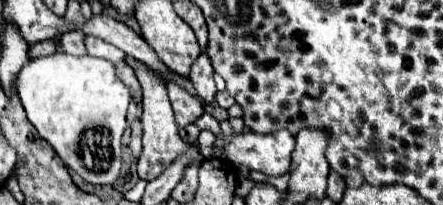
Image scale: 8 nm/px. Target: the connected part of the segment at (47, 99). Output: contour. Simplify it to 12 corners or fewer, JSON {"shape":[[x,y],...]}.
{"shape":[[28,61],[18,95],[86,183],[114,185],[130,89],[110,61]]}

